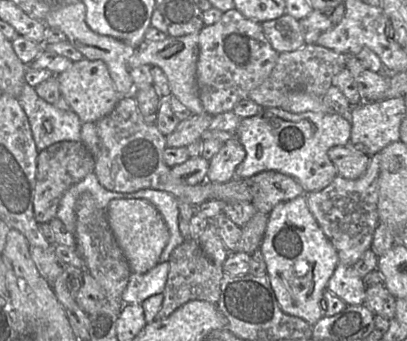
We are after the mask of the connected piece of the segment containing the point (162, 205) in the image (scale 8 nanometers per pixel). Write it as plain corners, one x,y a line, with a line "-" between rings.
149,188
132,193
125,193
125,199
145,199
161,214
168,227
170,237
160,256
159,262
167,262
172,251
184,241
178,226
178,199
166,191

